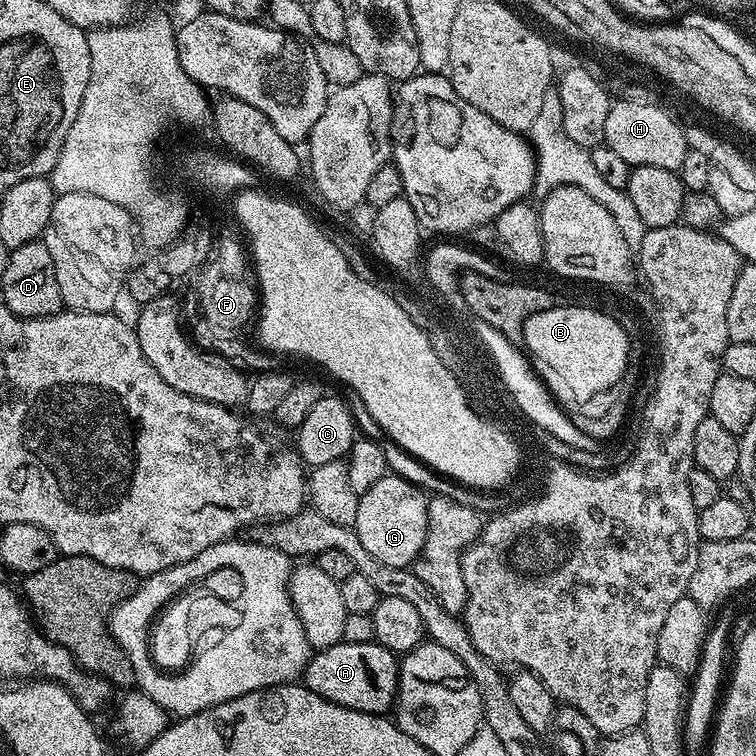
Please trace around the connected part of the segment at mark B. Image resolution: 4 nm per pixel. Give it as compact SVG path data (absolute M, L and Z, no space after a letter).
M555 306L526 318L523 347L550 371L557 372L580 402L615 389L628 364L628 340L622 326L612 316L591 306Z

